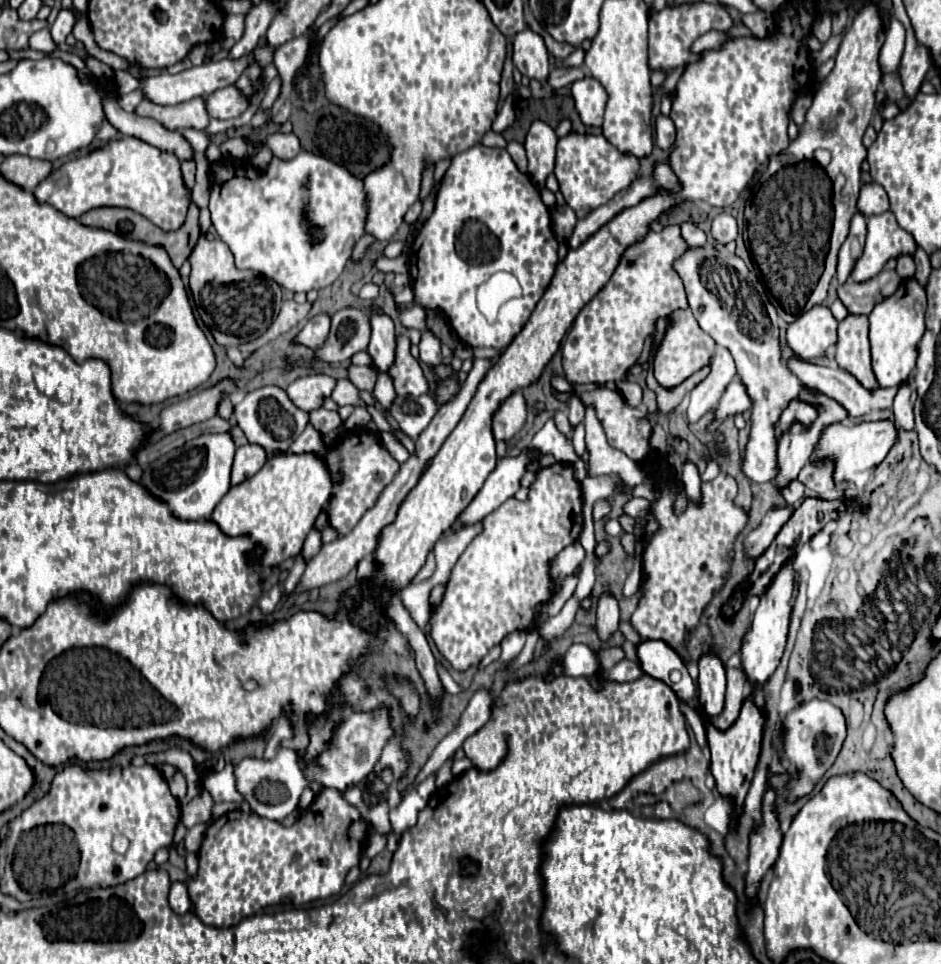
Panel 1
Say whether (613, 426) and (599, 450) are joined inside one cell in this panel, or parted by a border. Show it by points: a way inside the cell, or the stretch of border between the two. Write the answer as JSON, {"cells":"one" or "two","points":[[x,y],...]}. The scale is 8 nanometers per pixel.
{"cells":"two","points":[[594,407],[595,415],[597,415],[598,420],[602,423],[608,444],[612,448],[625,452],[626,456],[628,456]]}

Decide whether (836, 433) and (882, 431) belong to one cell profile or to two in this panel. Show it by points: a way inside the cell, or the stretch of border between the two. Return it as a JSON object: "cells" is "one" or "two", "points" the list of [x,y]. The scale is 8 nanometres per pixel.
{"cells":"one","points":[[860,431]]}

